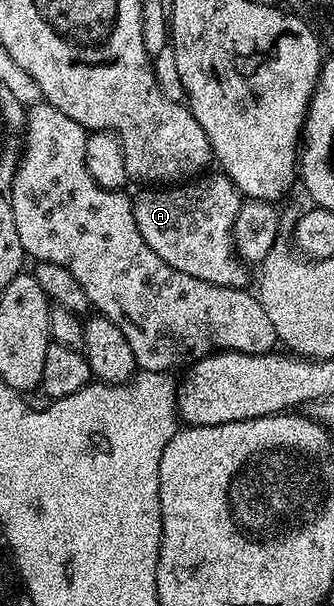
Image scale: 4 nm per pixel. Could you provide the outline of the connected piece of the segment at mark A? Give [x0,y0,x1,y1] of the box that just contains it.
[132,172,249,288]

